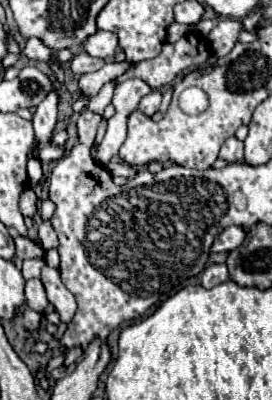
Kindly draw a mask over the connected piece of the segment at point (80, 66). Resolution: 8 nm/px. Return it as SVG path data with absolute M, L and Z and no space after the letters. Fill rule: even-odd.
M80 53L80 55L76 55L76 57L70 61L72 71L74 71L76 75L84 75L84 73L90 73L90 71L98 71L98 69L102 69L104 63L106 63L104 59L96 59L96 57L88 55L88 53Z

